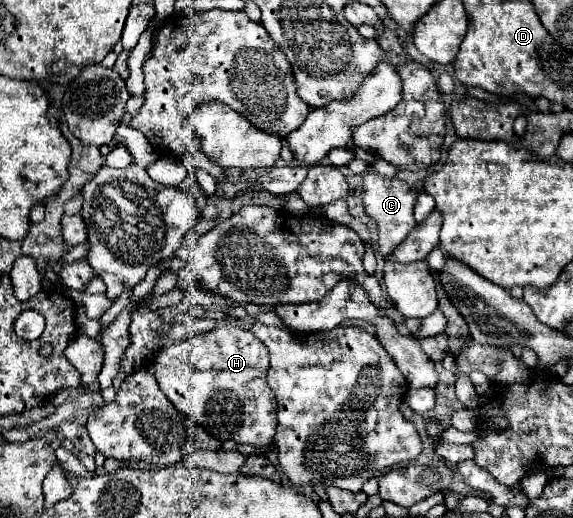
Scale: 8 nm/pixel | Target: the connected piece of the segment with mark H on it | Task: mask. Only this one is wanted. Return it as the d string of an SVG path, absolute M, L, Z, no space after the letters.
M225 324L188 341L164 347L154 363L156 381L176 409L200 423L218 441L232 439L258 449L272 445L277 400L268 383L268 351L250 331Z

